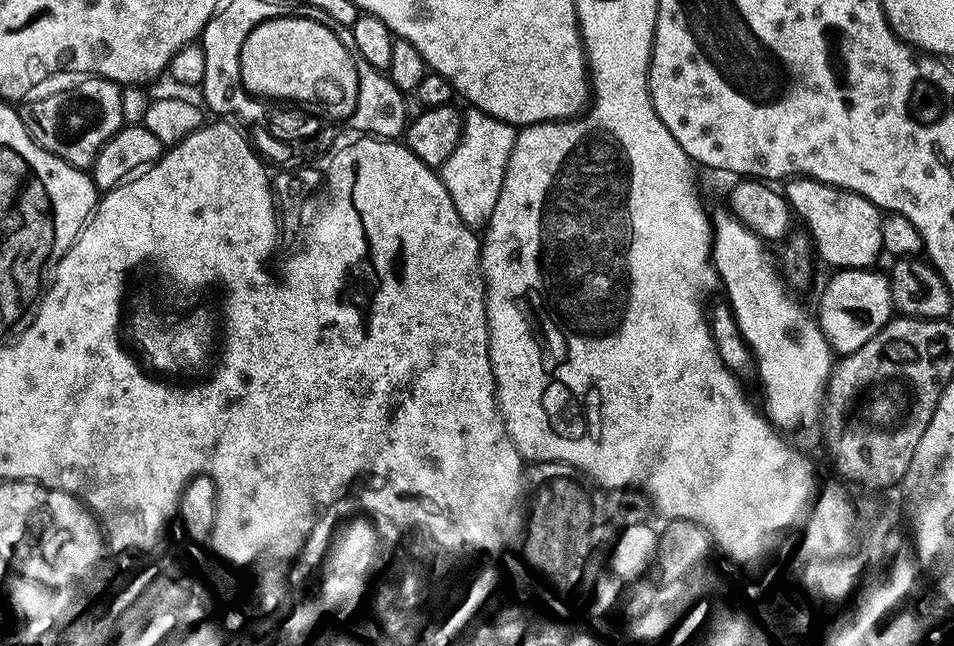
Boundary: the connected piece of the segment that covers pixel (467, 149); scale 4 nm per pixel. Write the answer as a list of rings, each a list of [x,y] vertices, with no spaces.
[[[469,107],[462,116],[460,141],[450,154],[446,171],[442,179],[448,185],[452,201],[458,206],[468,199],[472,204],[480,204],[484,199],[494,198],[500,193],[500,184],[504,181],[508,156],[514,150],[517,129],[504,120]]]

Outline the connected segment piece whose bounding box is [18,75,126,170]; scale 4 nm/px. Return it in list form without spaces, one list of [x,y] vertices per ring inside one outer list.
[[[89,75],[76,88],[76,96],[80,99],[80,132],[71,136],[64,132],[68,128],[68,116],[75,110],[76,104],[67,100],[64,96],[48,96],[45,100],[32,100],[19,105],[18,111],[26,130],[47,152],[53,152],[55,156],[61,156],[67,164],[73,164],[75,168],[91,169],[96,155],[125,127],[124,120],[124,96],[121,85],[115,80],[108,80],[104,76]]]

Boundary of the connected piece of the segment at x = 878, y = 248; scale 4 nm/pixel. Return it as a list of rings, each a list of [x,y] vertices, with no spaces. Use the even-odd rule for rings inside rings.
[[[809,176],[789,179],[782,193],[791,211],[808,223],[806,232],[814,245],[815,255],[833,264],[833,269],[871,269],[875,265],[872,263],[882,256],[882,212],[866,198],[844,188],[835,188],[833,184],[811,180]]]

